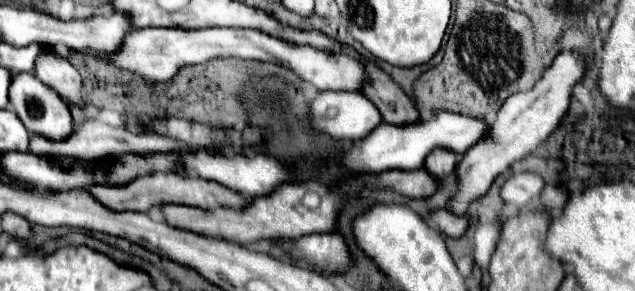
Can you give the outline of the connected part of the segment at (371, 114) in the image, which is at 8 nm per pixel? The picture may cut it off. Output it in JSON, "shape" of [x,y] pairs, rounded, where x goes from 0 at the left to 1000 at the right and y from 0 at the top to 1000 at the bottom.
{"shape":[[[501,316],[501,330],[488,351],[491,433],[504,454],[520,460],[539,488],[564,488],[592,433],[602,426],[602,399],[592,364],[573,323],[545,323],[545,316]]]}

